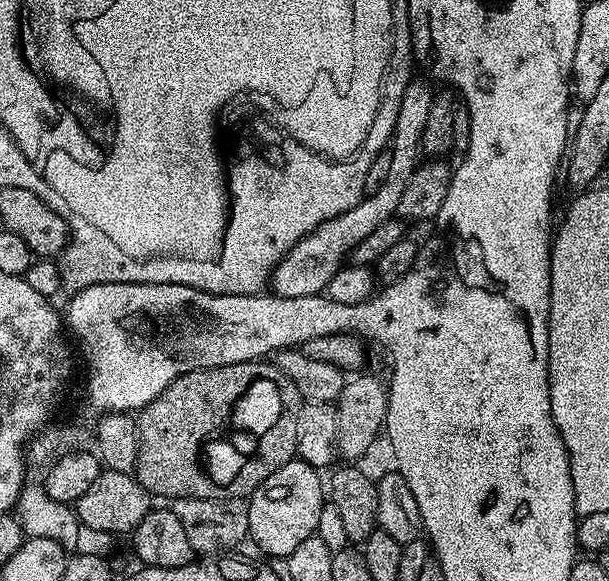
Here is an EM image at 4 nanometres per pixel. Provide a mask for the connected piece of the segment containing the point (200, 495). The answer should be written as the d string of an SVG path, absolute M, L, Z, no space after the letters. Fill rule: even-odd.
M267 359L229 363L212 369L194 369L185 375L181 375L169 387L165 387L165 391L161 391L161 395L157 395L157 399L153 399L153 403L149 403L137 413L139 454L133 470L135 480L141 482L143 488L155 499L158 497L209 499L220 496L221 486L211 481L209 473L201 464L201 450L208 439L214 438L218 434L215 432L226 421L232 420L234 407L239 397L255 380L261 379L275 381L283 391L292 388L291 380Z

